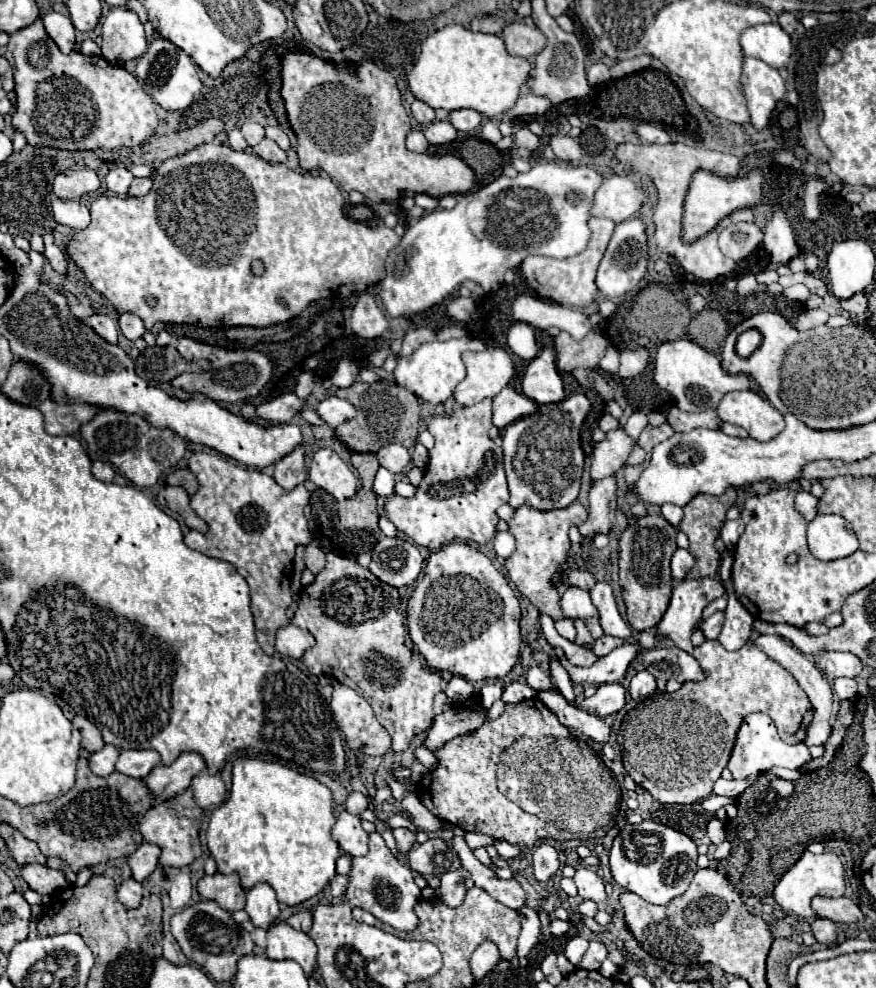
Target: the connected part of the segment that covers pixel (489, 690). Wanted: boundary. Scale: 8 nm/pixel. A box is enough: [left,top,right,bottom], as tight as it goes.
[479,683,501,709]

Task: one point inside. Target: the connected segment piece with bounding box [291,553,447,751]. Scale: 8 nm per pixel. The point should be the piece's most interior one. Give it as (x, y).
(357, 621)

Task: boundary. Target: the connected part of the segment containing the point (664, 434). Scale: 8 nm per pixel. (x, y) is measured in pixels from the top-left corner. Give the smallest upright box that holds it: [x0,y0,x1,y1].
[637,423,675,459]

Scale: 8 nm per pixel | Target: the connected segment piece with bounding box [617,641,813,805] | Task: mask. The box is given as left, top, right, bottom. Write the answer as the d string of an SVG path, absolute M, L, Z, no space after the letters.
M705 641L703 645L695 647L693 657L703 667L705 681L683 683L683 687L675 693L657 691L655 695L643 699L625 715L617 735L627 775L639 787L649 791L651 797L659 803L689 805L707 799L713 791L713 783L727 767L727 759L731 757L735 735L739 731L739 723L743 723L749 713L767 713L777 725L779 737L791 745L805 739L807 725L813 719L811 701L807 699L807 693L799 687L797 679L779 663L769 659L761 649L757 649L753 641L747 641L739 651L727 651L719 641Z

